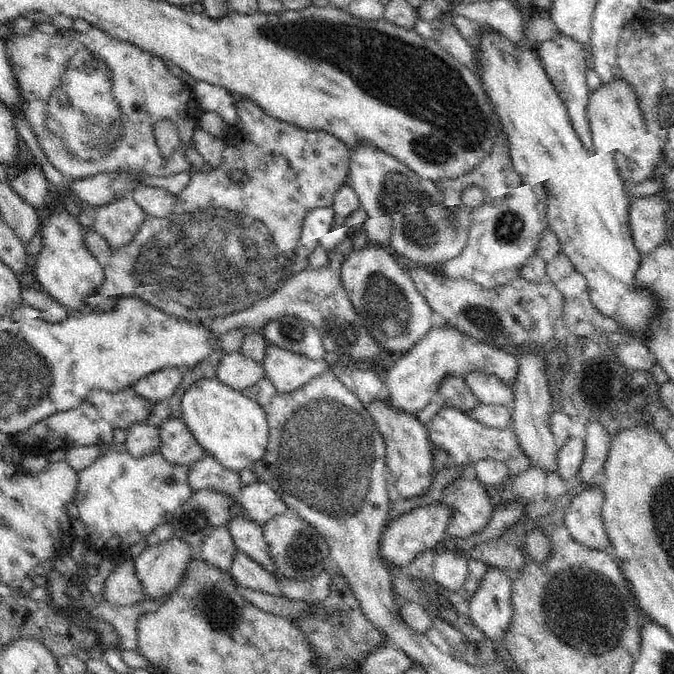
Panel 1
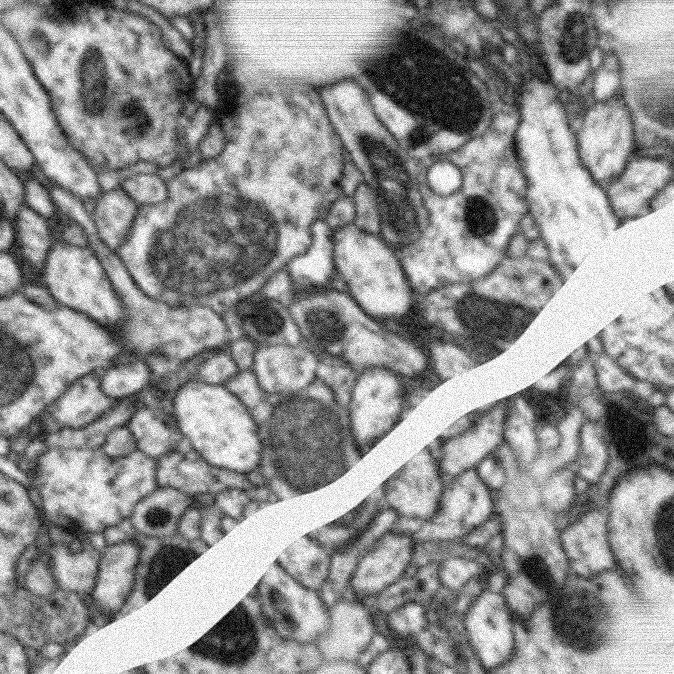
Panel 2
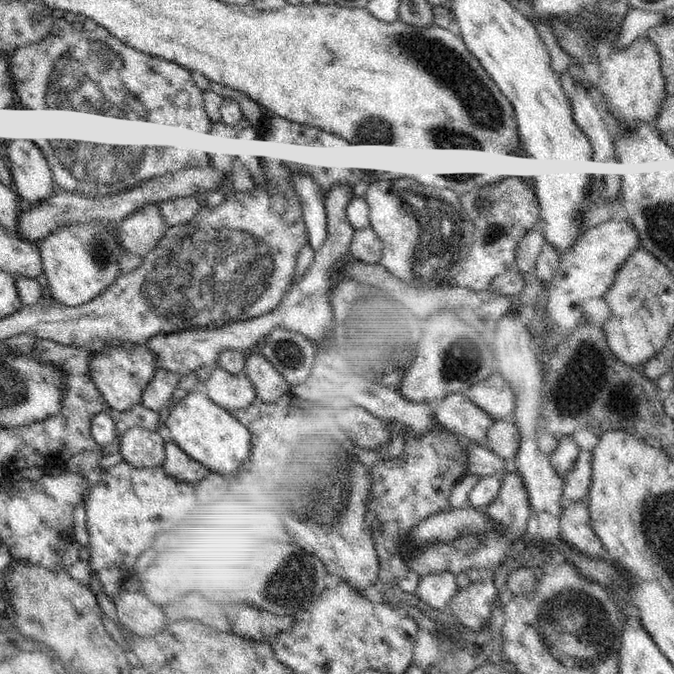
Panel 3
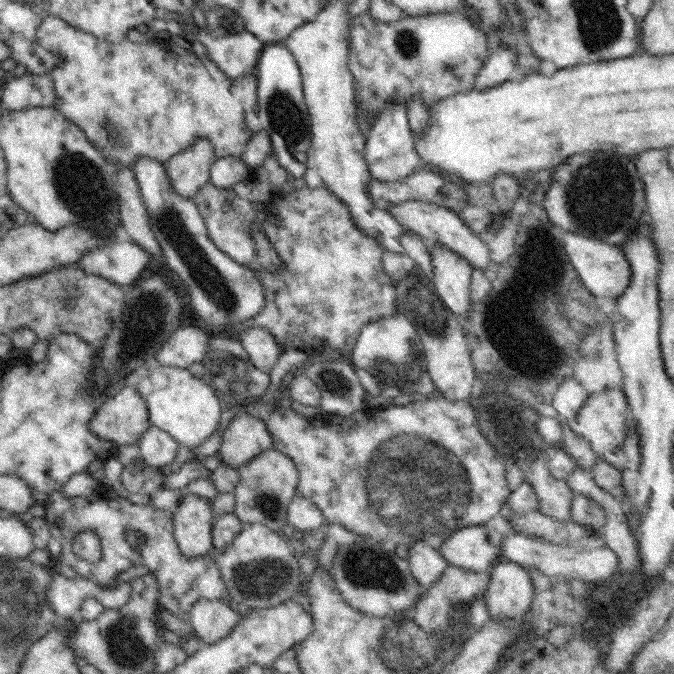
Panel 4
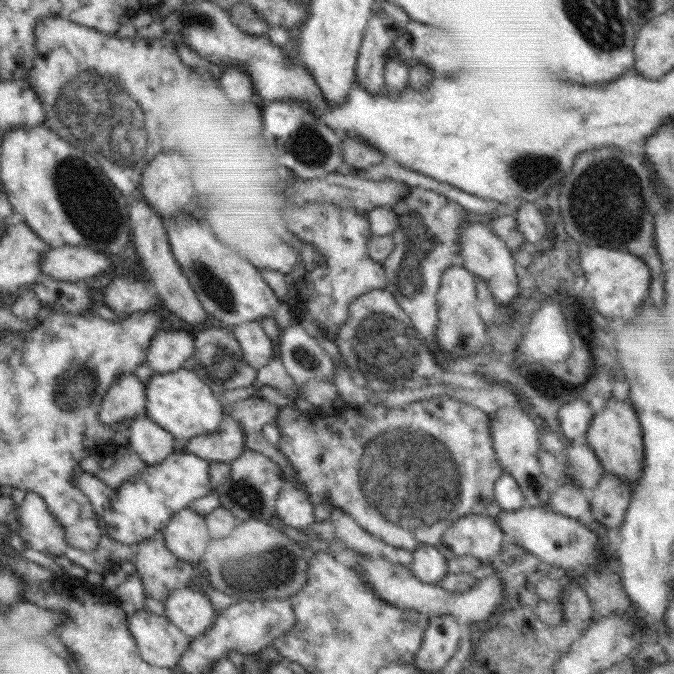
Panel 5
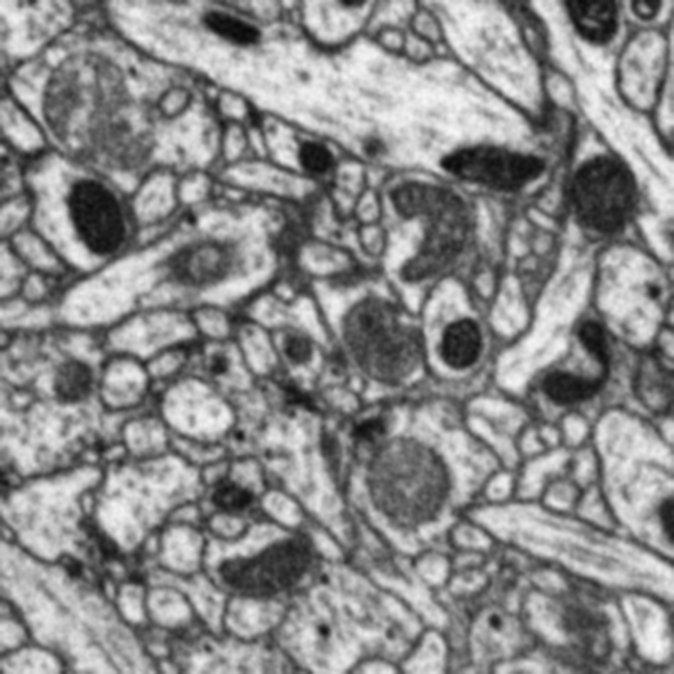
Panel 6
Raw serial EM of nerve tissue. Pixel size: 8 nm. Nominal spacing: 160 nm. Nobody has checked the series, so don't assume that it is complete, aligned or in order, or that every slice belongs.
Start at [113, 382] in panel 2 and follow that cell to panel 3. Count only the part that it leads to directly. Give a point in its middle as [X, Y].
[160, 389]

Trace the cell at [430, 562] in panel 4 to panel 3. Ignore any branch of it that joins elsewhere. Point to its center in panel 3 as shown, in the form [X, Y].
[438, 589]

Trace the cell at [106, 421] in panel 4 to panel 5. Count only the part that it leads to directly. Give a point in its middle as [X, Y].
[126, 401]

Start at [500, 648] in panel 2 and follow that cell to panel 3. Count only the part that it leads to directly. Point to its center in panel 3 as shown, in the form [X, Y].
[473, 606]

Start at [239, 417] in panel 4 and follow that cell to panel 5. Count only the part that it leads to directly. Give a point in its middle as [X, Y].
[229, 444]

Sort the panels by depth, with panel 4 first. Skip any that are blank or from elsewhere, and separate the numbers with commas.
4, 5, 6, 3, 1, 2

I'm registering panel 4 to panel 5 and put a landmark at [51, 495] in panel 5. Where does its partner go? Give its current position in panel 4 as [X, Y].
[59, 502]

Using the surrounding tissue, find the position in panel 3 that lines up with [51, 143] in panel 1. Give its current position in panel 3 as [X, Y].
[60, 157]

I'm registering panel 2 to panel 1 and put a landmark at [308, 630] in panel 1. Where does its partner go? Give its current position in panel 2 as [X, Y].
[312, 650]

